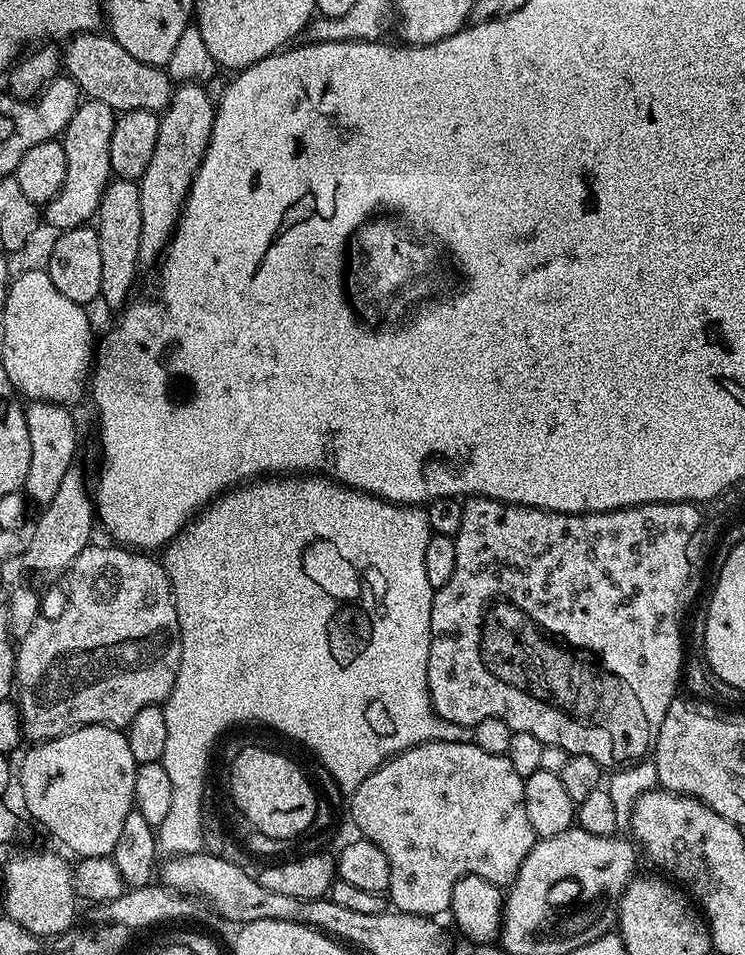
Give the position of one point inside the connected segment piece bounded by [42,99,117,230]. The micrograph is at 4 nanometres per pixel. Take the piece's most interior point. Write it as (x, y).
(86, 139)

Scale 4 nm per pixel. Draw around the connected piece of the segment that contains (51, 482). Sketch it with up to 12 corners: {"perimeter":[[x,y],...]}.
{"perimeter":[[45,400],[24,409],[26,496],[46,506],[73,467],[76,424]]}

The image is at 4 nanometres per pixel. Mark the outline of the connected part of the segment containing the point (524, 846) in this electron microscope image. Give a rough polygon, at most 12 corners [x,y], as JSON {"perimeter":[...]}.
{"perimeter":[[467,739],[350,793],[397,912],[463,876],[511,885],[538,839],[524,777]]}

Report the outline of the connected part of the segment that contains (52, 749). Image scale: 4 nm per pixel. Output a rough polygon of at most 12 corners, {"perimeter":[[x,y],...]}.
{"perimeter":[[121,729],[31,745],[24,808],[77,857],[111,856],[134,809]]}

